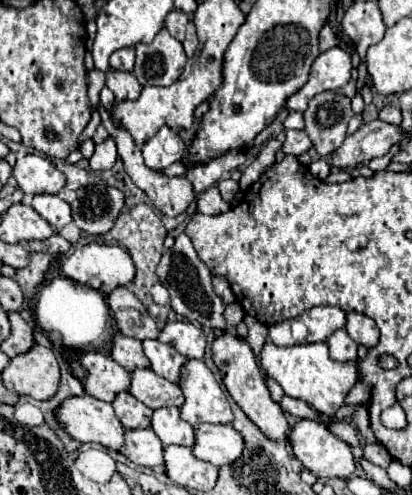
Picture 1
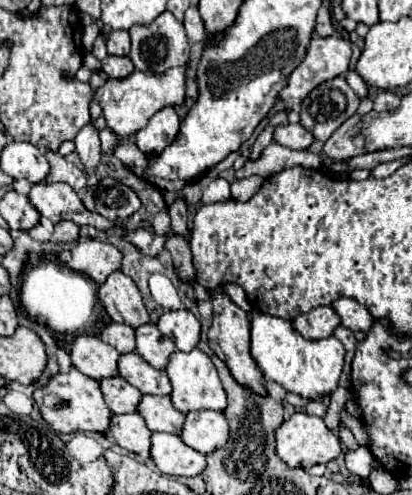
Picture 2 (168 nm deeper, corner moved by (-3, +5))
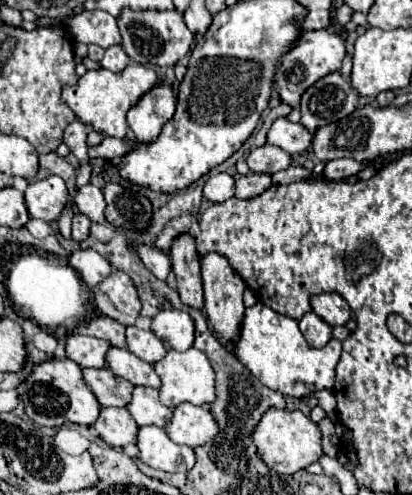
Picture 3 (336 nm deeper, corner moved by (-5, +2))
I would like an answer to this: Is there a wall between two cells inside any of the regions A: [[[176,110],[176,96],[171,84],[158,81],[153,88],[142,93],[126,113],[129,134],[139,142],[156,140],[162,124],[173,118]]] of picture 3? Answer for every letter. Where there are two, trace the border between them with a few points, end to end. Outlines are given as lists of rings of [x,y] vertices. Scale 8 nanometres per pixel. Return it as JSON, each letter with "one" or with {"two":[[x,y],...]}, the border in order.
{"A":"one"}

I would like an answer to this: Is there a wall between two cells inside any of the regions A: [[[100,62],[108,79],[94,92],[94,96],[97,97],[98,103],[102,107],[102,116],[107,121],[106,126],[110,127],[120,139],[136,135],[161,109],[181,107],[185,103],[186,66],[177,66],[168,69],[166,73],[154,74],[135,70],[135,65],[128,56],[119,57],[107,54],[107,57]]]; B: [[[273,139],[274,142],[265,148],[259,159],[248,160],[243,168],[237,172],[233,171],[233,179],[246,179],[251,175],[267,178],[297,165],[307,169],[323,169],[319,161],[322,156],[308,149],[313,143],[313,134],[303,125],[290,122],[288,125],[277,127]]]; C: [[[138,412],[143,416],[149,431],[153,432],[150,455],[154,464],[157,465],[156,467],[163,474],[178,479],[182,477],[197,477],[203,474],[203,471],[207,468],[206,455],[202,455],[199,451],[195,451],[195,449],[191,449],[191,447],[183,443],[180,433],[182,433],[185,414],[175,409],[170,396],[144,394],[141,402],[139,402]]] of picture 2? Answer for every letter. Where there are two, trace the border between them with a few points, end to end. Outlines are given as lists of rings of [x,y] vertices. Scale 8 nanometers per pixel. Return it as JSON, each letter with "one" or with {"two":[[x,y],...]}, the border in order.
{"A":{"two":[[136,70],[121,79],[108,78]]},"B":{"two":[[274,142],[289,148],[308,149]]},"C":{"two":[[153,432],[171,432],[179,435]]}}

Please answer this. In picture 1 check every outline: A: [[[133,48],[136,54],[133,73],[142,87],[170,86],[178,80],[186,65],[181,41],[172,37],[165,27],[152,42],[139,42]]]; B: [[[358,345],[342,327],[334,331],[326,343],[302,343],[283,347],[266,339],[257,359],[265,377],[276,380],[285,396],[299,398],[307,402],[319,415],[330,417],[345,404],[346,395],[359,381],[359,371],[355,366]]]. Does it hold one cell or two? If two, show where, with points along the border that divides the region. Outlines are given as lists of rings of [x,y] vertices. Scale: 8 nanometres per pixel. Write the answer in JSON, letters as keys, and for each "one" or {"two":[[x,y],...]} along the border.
{"A":"one","B":{"two":[[326,343],[328,354],[332,359],[342,362],[354,361]]}}

